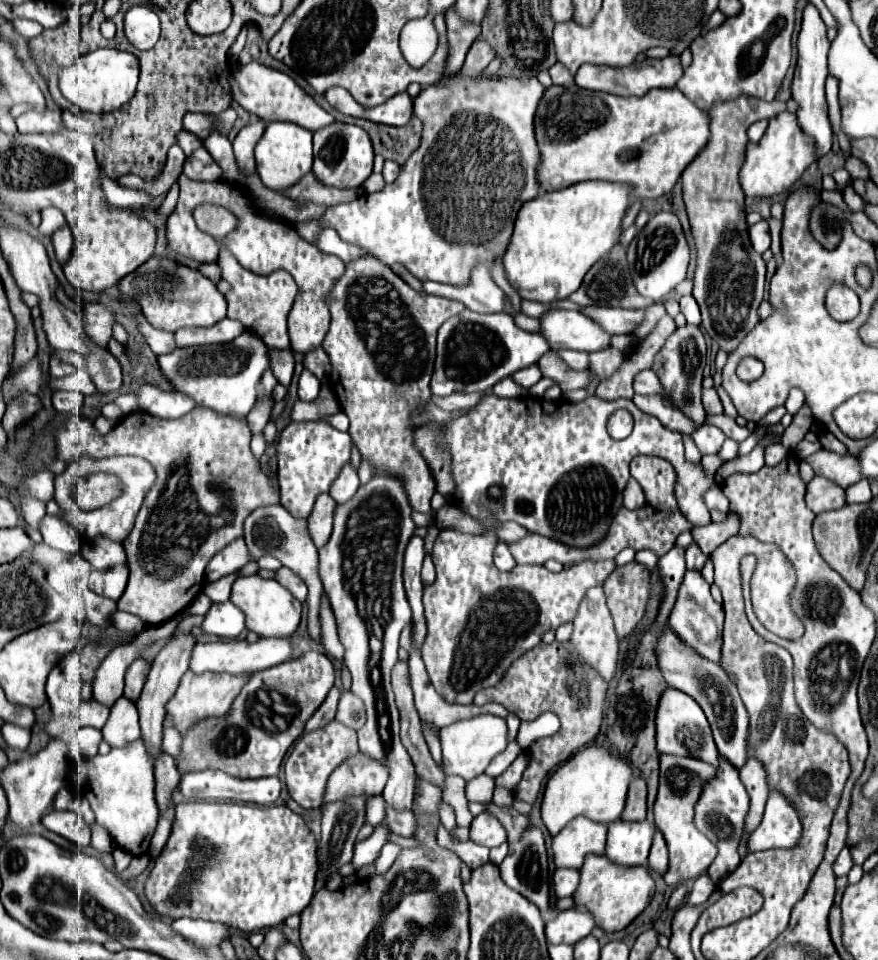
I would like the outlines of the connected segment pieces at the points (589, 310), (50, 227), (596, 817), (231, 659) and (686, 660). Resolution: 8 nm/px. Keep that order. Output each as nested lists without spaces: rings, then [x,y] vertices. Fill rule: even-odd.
[[[581,307],[583,315],[589,315],[589,319],[593,319],[595,323],[601,323],[601,327],[605,327],[605,331],[609,331],[611,335],[619,335],[619,333],[631,333],[637,323],[643,321],[643,309],[613,309],[613,307]]]
[[[47,207],[41,211],[41,225],[39,225],[39,233],[41,235],[53,235],[57,229],[61,229],[65,225],[65,215],[59,209]]]
[[[589,745],[575,753],[569,761],[565,761],[547,781],[543,803],[541,803],[541,819],[551,835],[557,835],[571,819],[583,815],[597,823],[617,821],[623,813],[627,787],[631,779],[631,765],[619,755],[611,753],[605,747]]]
[[[261,637],[255,643],[247,641],[215,641],[215,643],[197,643],[191,651],[191,661],[189,669],[193,673],[231,673],[231,675],[241,675],[241,673],[255,673],[269,669],[273,665],[279,665],[283,661],[291,659],[291,645],[289,639],[281,637]]]
[[[667,625],[657,641],[657,659],[663,673],[663,679],[669,687],[677,687],[679,691],[691,695],[707,715],[707,721],[713,731],[713,739],[723,757],[727,757],[735,767],[743,767],[749,755],[747,733],[749,733],[749,715],[739,697],[735,683],[729,679],[727,671],[719,667],[719,663],[709,663],[709,659],[701,659],[691,647],[681,643],[681,639]]]

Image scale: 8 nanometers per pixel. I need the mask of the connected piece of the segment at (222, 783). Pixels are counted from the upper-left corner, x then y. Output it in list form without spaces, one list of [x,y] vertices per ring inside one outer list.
[[[199,771],[183,775],[179,791],[187,799],[237,799],[245,803],[271,805],[281,795],[281,783],[277,777],[235,779],[223,771]]]

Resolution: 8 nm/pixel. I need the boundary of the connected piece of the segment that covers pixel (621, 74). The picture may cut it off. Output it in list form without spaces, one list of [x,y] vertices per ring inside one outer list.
[[[669,55],[665,59],[645,59],[645,61],[635,61],[629,67],[609,67],[609,65],[583,65],[577,75],[575,75],[575,83],[583,89],[591,89],[591,91],[605,91],[605,93],[615,93],[615,95],[635,95],[641,97],[645,95],[649,89],[655,87],[675,87],[675,83],[681,79],[683,75],[683,67],[679,63],[679,57]]]

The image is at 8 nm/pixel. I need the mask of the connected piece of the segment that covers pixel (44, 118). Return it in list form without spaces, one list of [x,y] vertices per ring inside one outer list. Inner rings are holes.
[[[59,109],[27,111],[15,119],[19,133],[55,133],[63,129]]]

